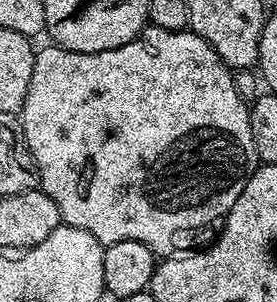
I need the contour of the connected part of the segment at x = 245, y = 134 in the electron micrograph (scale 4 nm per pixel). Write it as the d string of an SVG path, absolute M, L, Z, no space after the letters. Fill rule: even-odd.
M147 25L132 41L100 53L80 53L57 45L49 46L43 51L41 48L34 56L32 81L28 81L28 97L24 97L20 118L28 149L38 170L41 190L52 197L52 201L56 201L56 209L60 209L60 217L65 226L84 229L104 245L116 241L140 241L148 245L155 256L162 257L169 252L166 250L173 245L177 235L225 220L232 205L236 205L236 197L244 193L244 185L248 185L252 173L258 170L260 160L256 153L256 141L252 141L250 108L247 100L242 100L242 95L234 84L235 72L226 66L206 39L200 38L189 29L169 31Z

